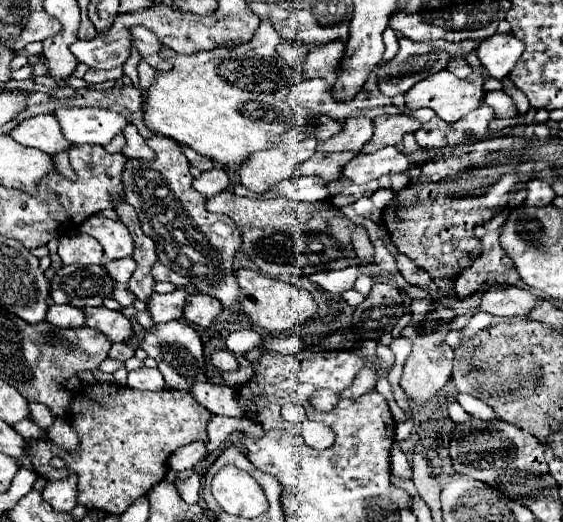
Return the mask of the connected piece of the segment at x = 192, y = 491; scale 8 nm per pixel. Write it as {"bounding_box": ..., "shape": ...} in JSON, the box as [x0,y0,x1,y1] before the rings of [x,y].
{"bounding_box":[177,475,201,505],"shape":[[[191,475],[189,479],[177,483],[177,491],[179,491],[181,499],[187,501],[189,505],[197,503],[197,499],[199,499],[199,487],[201,487],[201,477],[199,475]]]}

